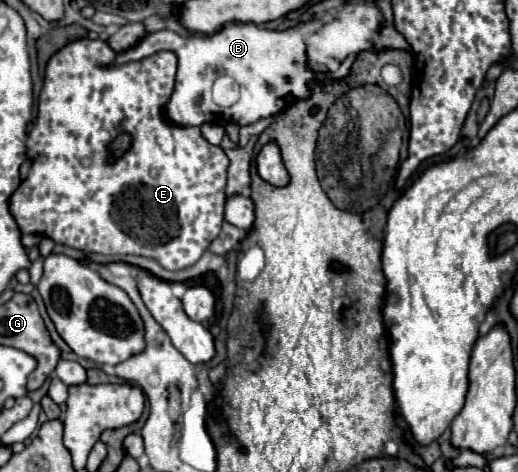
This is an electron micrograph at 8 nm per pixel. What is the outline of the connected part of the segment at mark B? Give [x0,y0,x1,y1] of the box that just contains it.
[114,18,322,126]

